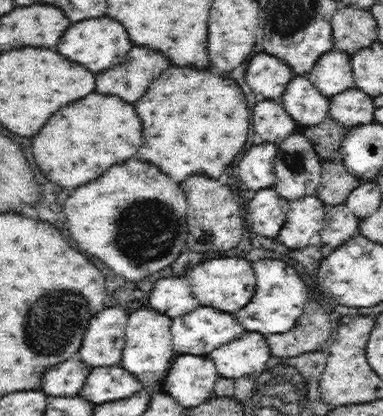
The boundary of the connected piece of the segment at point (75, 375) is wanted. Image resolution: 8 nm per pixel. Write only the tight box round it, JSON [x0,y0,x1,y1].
[41,354,91,396]

